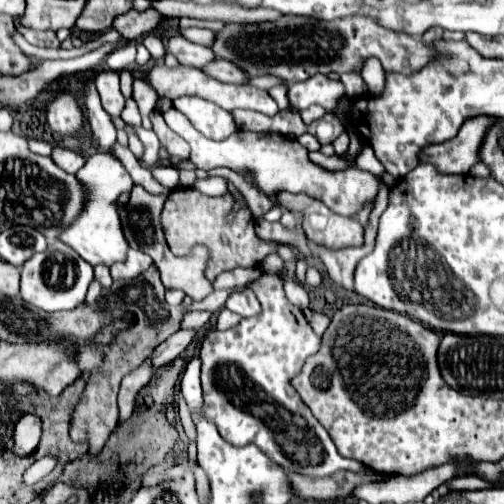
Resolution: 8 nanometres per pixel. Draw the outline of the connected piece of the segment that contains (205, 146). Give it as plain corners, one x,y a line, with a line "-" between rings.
236,131
232,137
224,139
222,143
188,143
192,153
190,161
204,171
214,167
228,167
246,175
254,169
258,177
258,185
268,191
290,191
290,193
306,193
324,201
328,209
342,217
356,217
356,213
376,197
378,193
378,179
362,171
358,167
350,167
348,171
326,171
308,159
308,151
296,141
280,133
250,133
250,131

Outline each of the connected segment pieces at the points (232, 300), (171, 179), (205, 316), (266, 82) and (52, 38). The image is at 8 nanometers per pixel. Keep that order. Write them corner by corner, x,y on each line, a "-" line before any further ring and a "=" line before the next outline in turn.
244,287
242,291
234,291
228,301
226,301
226,307
242,317
254,317
258,315
258,309
260,309
260,303
254,295
254,291
250,287
=
154,167
152,175
154,175
154,179
158,183
162,183
162,185
166,185
170,189
176,189
176,185
178,185
178,173
172,167
=
196,311
196,313
188,313
182,323
180,323
180,329
200,329
208,323
210,319
210,313
208,311
=
272,75
254,77
254,79
250,81
250,85
260,87
260,89
270,89
270,87
274,87
274,85
286,85
286,87
288,87
288,83
286,83
286,81
280,81
280,79
276,79
276,77
272,77
=
18,15
14,19
16,23
16,31
24,35
24,39
36,47
58,47
58,39
56,39
56,33
46,29
46,31
36,31
36,29
30,29
30,27
24,27
22,25
22,15

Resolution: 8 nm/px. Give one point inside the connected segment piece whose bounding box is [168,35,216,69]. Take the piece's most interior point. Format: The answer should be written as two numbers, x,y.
188,53

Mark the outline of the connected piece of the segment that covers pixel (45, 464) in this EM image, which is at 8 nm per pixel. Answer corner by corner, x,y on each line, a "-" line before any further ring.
42,457
34,461
34,463
26,469
26,473
24,473
24,483
28,483
28,485
38,483
38,481
44,479
54,467
56,467
56,459
54,459
54,457

